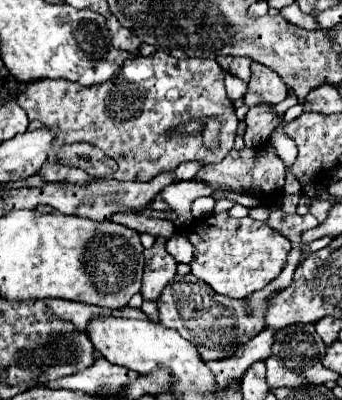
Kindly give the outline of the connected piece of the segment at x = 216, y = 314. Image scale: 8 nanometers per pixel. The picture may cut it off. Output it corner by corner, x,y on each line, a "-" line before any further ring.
274,209
274,211
270,211
268,225
292,241
292,251
288,255
288,261
286,261
282,273
274,281
270,281
270,285
266,285
262,291
248,295
244,301
242,299
236,301
236,299
214,293
214,289
210,285
206,285
204,281
200,281
198,277
188,273
184,277
178,277
170,285
166,285
162,297
158,299
160,323
164,323
170,329
182,331
180,335
196,345
196,349
198,349
200,357
204,357
204,361
216,361
216,359
224,359
224,357
234,355
234,349
238,345
250,341
254,335
258,335
266,327
266,321
264,321
266,303
274,293
280,293
282,289
292,285
294,269
296,269
296,263
300,261
300,255
302,255
302,251
300,251
302,239
300,237
304,231
316,227
316,217
312,213
306,213
302,217
296,213
288,215
282,209

